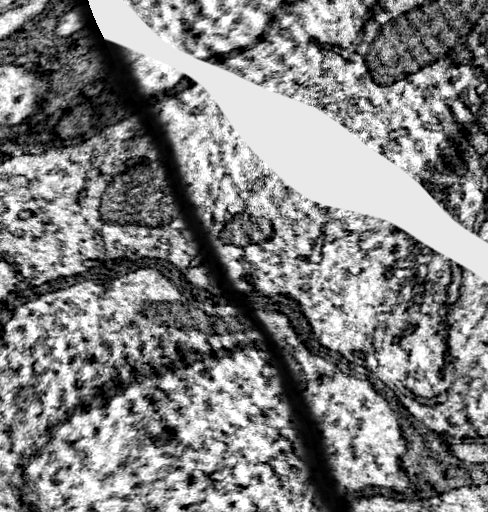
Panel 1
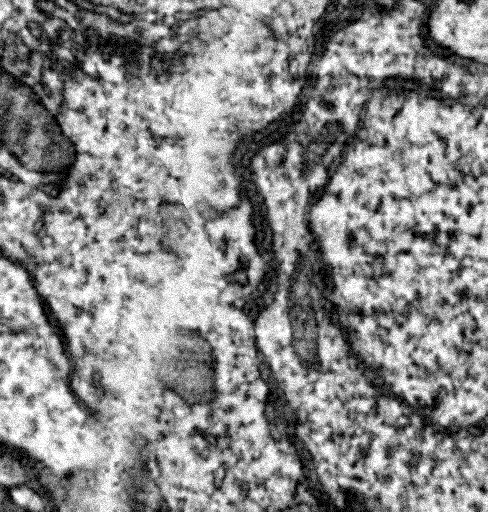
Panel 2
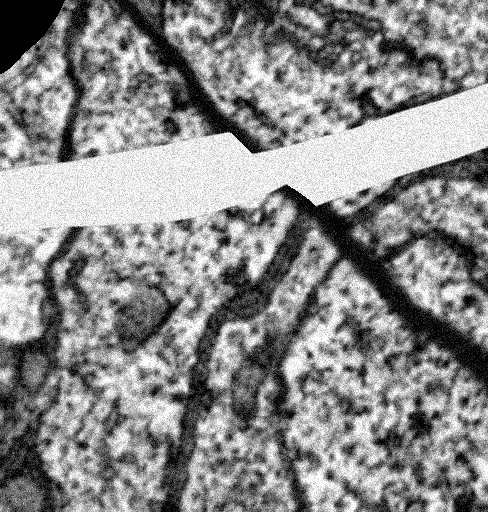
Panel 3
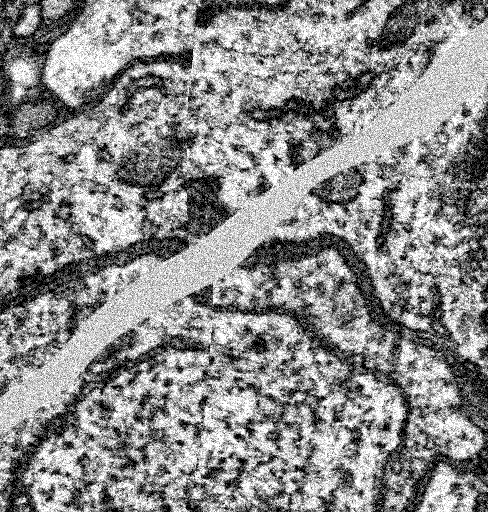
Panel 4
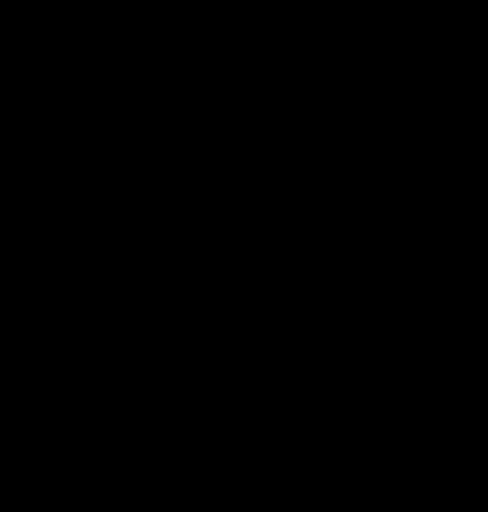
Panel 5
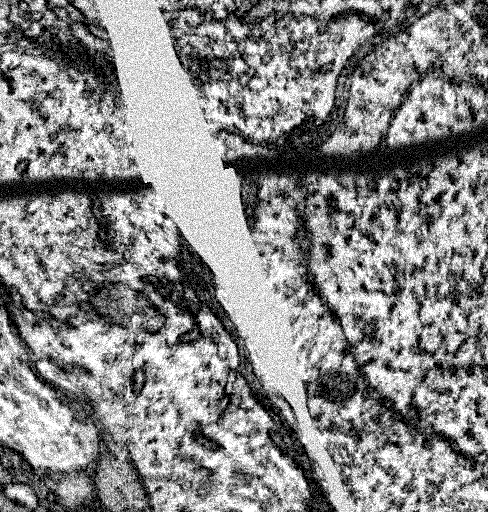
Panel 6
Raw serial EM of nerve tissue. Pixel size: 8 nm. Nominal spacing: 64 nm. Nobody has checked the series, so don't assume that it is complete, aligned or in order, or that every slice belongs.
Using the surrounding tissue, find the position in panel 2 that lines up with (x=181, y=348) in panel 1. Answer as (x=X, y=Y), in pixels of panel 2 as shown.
(x=335, y=301)

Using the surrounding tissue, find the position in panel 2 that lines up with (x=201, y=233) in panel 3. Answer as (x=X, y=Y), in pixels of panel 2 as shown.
(x=163, y=277)

